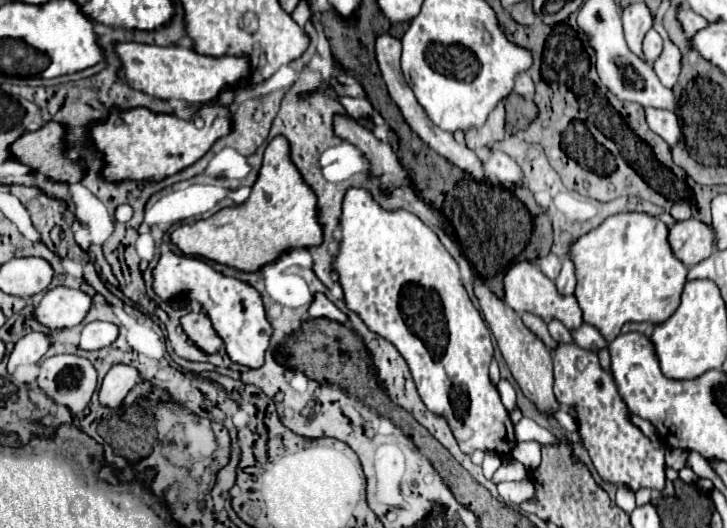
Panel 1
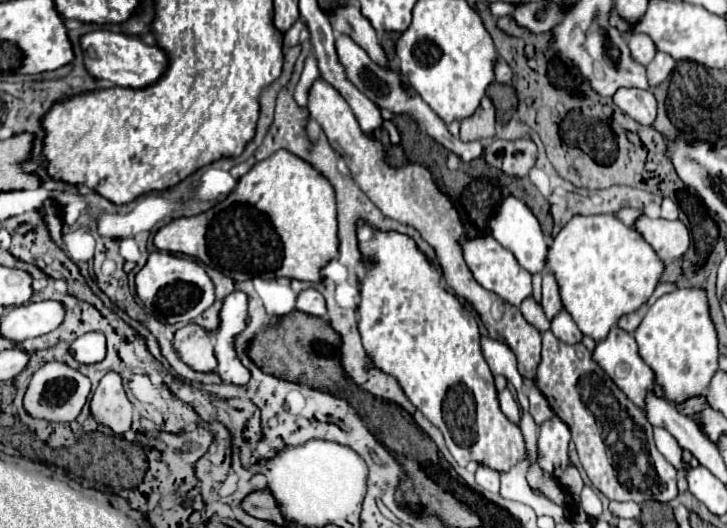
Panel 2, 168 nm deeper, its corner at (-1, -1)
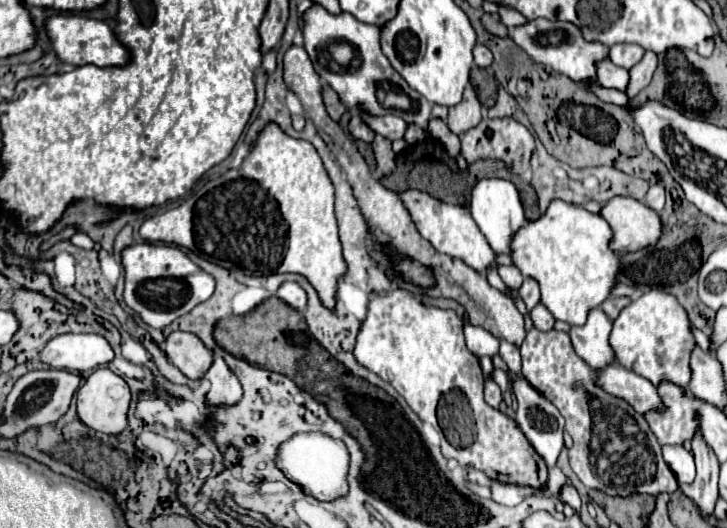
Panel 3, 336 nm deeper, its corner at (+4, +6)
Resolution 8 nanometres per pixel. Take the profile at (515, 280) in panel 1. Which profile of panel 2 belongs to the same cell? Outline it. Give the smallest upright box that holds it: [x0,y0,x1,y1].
[461,236,533,306]

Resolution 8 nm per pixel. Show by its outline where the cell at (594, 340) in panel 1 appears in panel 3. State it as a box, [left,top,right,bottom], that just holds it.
[530,305,554,331]

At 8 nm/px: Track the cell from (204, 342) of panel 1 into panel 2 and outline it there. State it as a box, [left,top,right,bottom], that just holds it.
[175,324,217,372]

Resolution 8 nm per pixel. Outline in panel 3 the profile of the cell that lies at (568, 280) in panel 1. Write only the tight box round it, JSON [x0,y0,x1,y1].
[518,277,540,309]

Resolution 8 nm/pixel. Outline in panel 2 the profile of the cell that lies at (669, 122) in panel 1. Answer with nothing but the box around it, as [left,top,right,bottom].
[613,88,657,126]

